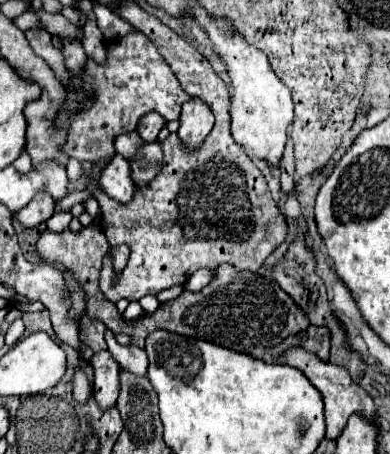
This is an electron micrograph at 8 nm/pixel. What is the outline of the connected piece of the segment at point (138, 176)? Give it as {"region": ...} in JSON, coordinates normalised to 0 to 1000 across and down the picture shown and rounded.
{"region":[[[410,311],[364,319],[359,333],[338,350],[328,350],[328,359],[333,359],[338,394],[354,407],[390,399],[405,385],[405,377],[415,372],[415,319],[410,319]]]}

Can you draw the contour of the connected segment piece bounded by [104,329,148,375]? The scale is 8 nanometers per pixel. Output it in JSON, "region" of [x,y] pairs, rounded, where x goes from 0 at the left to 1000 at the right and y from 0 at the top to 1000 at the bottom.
{"region":[[[272,725],[267,747],[272,747],[272,760],[277,760],[277,773],[287,778],[287,786],[303,795],[303,804],[313,813],[349,822],[349,826],[374,826],[379,786],[374,786],[369,769],[359,769],[349,760],[308,760],[282,725]]]}

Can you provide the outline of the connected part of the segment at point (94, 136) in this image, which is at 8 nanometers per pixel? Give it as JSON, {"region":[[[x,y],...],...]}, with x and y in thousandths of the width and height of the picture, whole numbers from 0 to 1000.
{"region":[[[359,68],[282,90],[267,139],[246,139],[226,126],[210,161],[185,161],[179,152],[174,161],[185,165],[185,192],[164,192],[169,222],[133,275],[169,289],[164,337],[200,355],[236,359],[292,346],[292,306],[344,289],[364,253],[400,244],[426,267],[462,262],[462,236],[487,218],[400,99]]]}

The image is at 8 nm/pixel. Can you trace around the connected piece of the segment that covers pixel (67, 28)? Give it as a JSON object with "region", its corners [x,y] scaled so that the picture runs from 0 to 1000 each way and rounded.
{"region":[[[82,18],[82,29],[103,42],[108,59],[113,59],[123,73],[208,95],[213,64],[200,64],[200,59],[185,53],[162,33],[138,33],[113,24],[110,20],[90,22],[87,18]]]}

